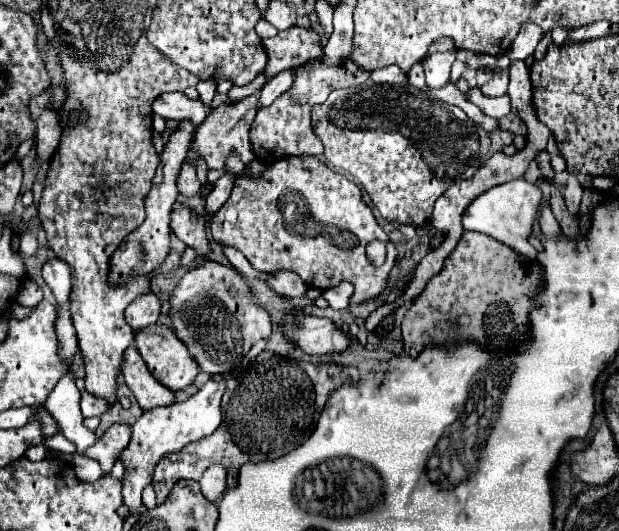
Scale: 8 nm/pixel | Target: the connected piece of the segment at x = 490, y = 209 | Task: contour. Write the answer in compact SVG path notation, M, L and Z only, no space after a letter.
M524 178L494 186L490 190L486 190L484 194L480 194L464 212L462 216L462 224L464 230L474 230L474 232L482 232L488 234L492 238L496 238L498 242L510 246L512 250L516 250L518 254L526 256L526 258L536 258L536 250L534 246L528 242L530 234L532 234L532 224L534 218L538 214L542 202L542 192L536 184L526 182Z

